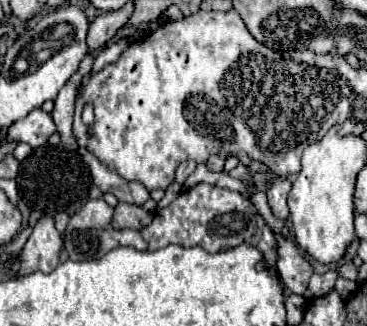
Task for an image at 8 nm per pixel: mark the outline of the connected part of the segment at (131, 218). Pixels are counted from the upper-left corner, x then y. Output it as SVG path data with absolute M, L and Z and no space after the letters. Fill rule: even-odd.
M117 203L111 225L113 225L113 229L143 229L145 225L151 223L151 219L153 219L153 215L139 205Z

